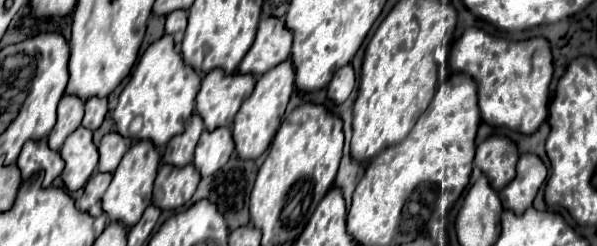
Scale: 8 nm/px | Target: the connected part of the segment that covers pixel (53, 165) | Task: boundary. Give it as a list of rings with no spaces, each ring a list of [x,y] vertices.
[[[47,139],[27,141],[19,153],[17,167],[21,169],[21,177],[27,179],[35,173],[43,173],[43,187],[49,187],[53,179],[63,171],[65,163],[59,151],[53,151],[47,145]]]

